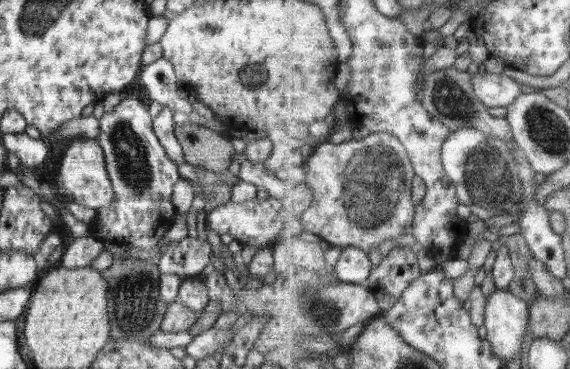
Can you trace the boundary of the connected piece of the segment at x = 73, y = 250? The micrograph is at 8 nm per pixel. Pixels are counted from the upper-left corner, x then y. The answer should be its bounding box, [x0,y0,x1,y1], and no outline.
[61,236,105,269]

